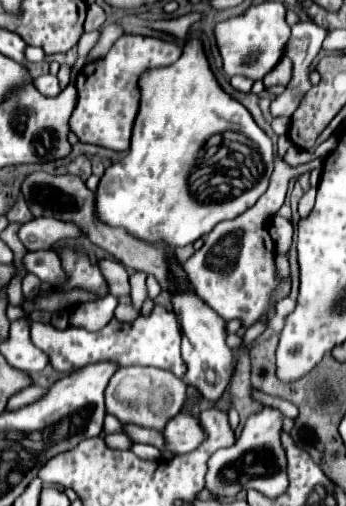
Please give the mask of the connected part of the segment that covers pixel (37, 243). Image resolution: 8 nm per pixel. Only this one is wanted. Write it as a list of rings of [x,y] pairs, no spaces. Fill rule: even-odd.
[[[33,218],[17,232],[27,250],[49,250],[61,238],[79,236],[79,228],[73,222],[61,222],[55,218]]]

